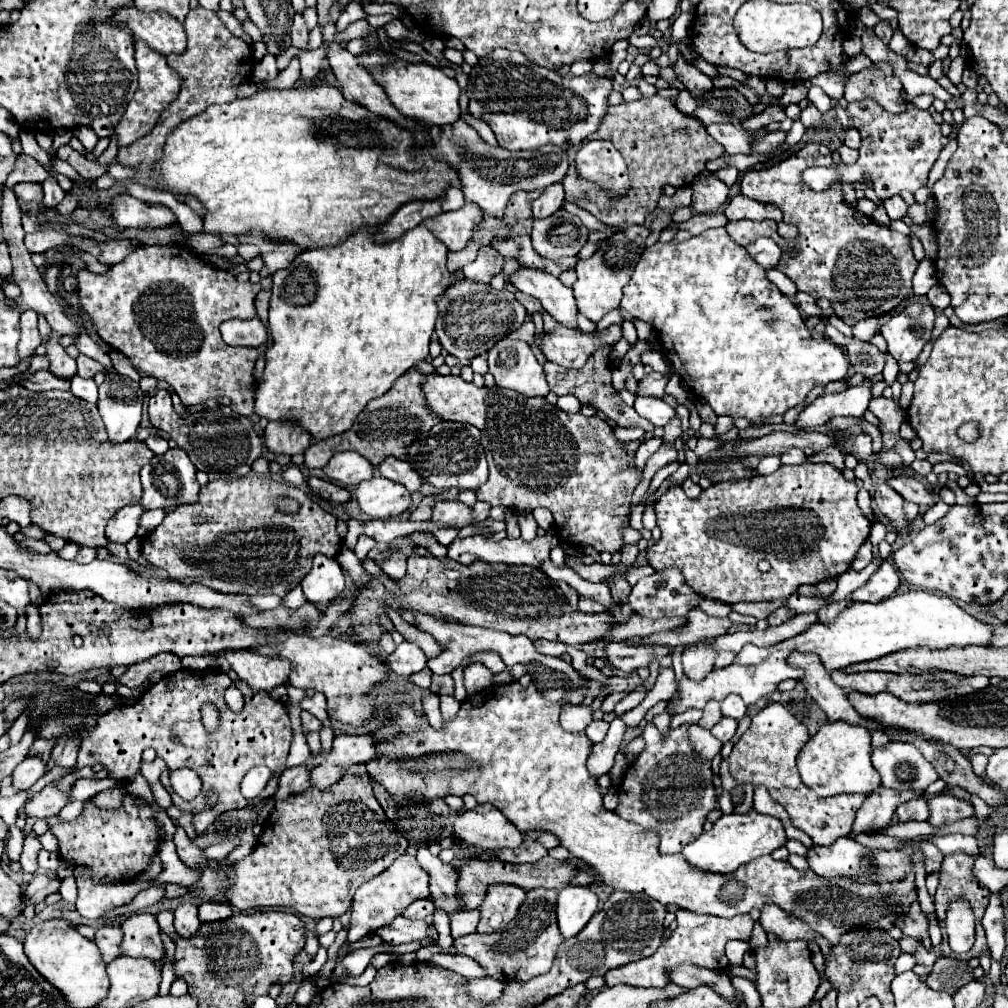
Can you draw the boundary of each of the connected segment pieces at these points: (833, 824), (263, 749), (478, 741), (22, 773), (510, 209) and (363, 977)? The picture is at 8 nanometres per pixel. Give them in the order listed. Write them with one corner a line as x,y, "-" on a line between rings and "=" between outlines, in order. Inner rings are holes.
769,703
759,713
751,717
749,729
733,747
729,755
729,773
735,779
737,787
729,791
733,805
739,805
745,797
743,787
751,783
753,787
763,785
771,799
783,805
791,817
791,823
805,831
815,845
831,845
839,837
847,837
851,833
851,825
855,821
857,809
865,803
867,795
853,793
853,795
833,795
833,797
817,797
805,783
799,779
795,759
801,747
807,743
809,733
807,725
799,721
783,703
=
181,669
175,675
165,675
159,683
153,683
135,703
125,703
123,707
115,707
115,711
107,711
107,715
101,715
97,729
79,747
75,769
93,769
95,765
101,765
107,771
109,779
129,783
139,773
141,753
147,747
153,747
157,755
167,763
167,771
161,774
160,781
169,791
173,805
185,813
193,811
193,827
197,833
203,833
221,813
247,805
257,805
277,791
277,769
285,765
291,741
293,731
287,709
269,693
253,693
241,679
231,681
229,675
221,671
-
229,685
239,687
245,697
245,707
241,713
233,713
223,699
223,693
-
205,701
215,703
221,715
221,725
215,733
207,733
201,725
199,707
-
259,765
269,767
273,777
269,779
261,795
257,795
255,799
245,799
239,791
239,783
249,769
-
177,767
191,767
199,773
203,781
201,795
189,803
183,801
169,785
169,771
-
209,795
219,797
215,805
209,805
=
517,681
505,683
499,687
499,693
495,691
483,691
469,695
465,701
461,701
459,713
453,719
443,719
441,729
433,729
431,723
423,713
417,713
407,701
391,701
389,719
385,725
373,729
369,735
379,739
379,747
387,747
387,753
383,757
371,759
365,763
369,777
383,785
389,795
411,795
419,793
427,799
445,799
447,795
473,795
477,803
491,803
503,815
521,831
545,831
553,833
559,839
559,845
569,851
571,857
583,861
593,869
593,875
601,879
601,883
609,889
619,891
631,891
631,893
645,893
653,899
657,899
663,905
675,903
683,909
689,909
693,913
707,913
717,917
735,917
741,913
749,913
751,909
761,909
763,903
771,901
779,905
789,915
803,919
813,931
823,935
831,945
839,943
843,933
853,929
889,929
893,927
895,915
903,913
907,903
913,903
917,899
915,891
915,873
911,869
909,857
913,851
925,853
925,867
927,873
937,871
941,865
941,851
931,843
921,843
919,847
905,847
901,851
873,851
875,863
883,869
883,877
879,881
849,881
849,879
821,879
811,869
799,871
791,867
787,861
775,861
771,855
763,855
731,875
707,875
703,871
695,871
695,867
687,865
681,853
675,855
661,855
657,845
659,839
651,835
651,831
643,831
639,825
625,821
617,817
613,811
607,811
603,807
603,797
599,793
597,779
589,773
585,761
591,751
591,741
585,737
585,733
567,733
559,723
561,707
559,703
547,703
541,699
539,691
529,685
523,689
-
731,881
739,881
739,895
727,897
719,895
721,887
-
887,881
901,881
901,885
887,887
=
27,757
23,763
19,763
13,771
13,787
15,789
29,789
37,779
43,777
45,771
45,763
35,759
35,757
=
519,191
519,193
515,193
515,195
511,197
511,203
507,205
507,219
501,219
501,221
499,221
499,219
491,219
489,215
485,215
485,217
483,217
483,223
479,225
479,231
475,231
475,235
469,239
467,247
461,249
461,251
455,251
455,253
449,251
447,269
449,269
451,273
455,273
455,271
459,271
459,267
471,263
483,243
491,243
503,257
515,255
523,265
535,267
535,269
545,271
545,273
555,275
555,277
559,277
563,271
575,269
577,257
563,257
563,259
551,261
551,259
541,259
541,255
537,255
537,253
533,251
531,241
529,241
529,231
531,231
531,217
533,217
533,215
531,215
531,199
533,199
535,195
539,195
539,191
529,191
529,193
527,193
527,191
=
370,962
365,971
359,976
359,977
332,977
330,979
331,983
349,983
351,985
357,985
357,986
367,986
371,981
373,981
375,975
377,973
377,970
375,967
373,967
373,964

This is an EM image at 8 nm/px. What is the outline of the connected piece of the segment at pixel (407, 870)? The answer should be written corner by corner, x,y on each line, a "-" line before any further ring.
411,855
397,857
389,869
385,869
383,873
379,873
373,879
369,879
367,883
363,883
357,889
357,893
353,897
353,905
351,905
347,941
353,943
353,941
359,941
359,939
371,935
373,931
377,931
377,929
385,927
387,923
391,923
415,899
429,897
427,881
429,881
427,873
419,867
415,857
411,857

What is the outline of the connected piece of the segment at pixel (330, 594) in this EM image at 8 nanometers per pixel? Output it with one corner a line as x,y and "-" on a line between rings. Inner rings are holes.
315,555
313,567
301,581
301,587
309,603
329,605
335,599
343,597
345,589
343,571
335,559
327,559
325,555

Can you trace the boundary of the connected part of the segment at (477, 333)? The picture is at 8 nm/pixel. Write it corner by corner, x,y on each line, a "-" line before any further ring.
469,279
455,281
449,291
439,297
439,321
435,325
435,333
439,343
447,353
465,361
481,355
481,349
491,349
497,339
521,327
527,317
525,307
515,299
515,295
507,289
495,291
487,283
475,283

